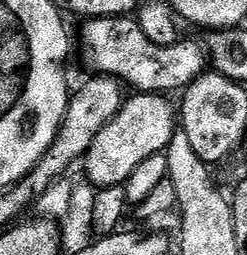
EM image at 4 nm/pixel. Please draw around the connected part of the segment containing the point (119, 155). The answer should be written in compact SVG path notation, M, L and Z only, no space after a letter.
M133 93L118 116L114 116L114 120L110 120L110 124L106 124L98 136L94 136L94 144L90 144L88 153L82 159L82 167L93 182L93 187L123 186L142 160L167 151L178 129L178 114L173 103L171 106L166 99L164 94Z

